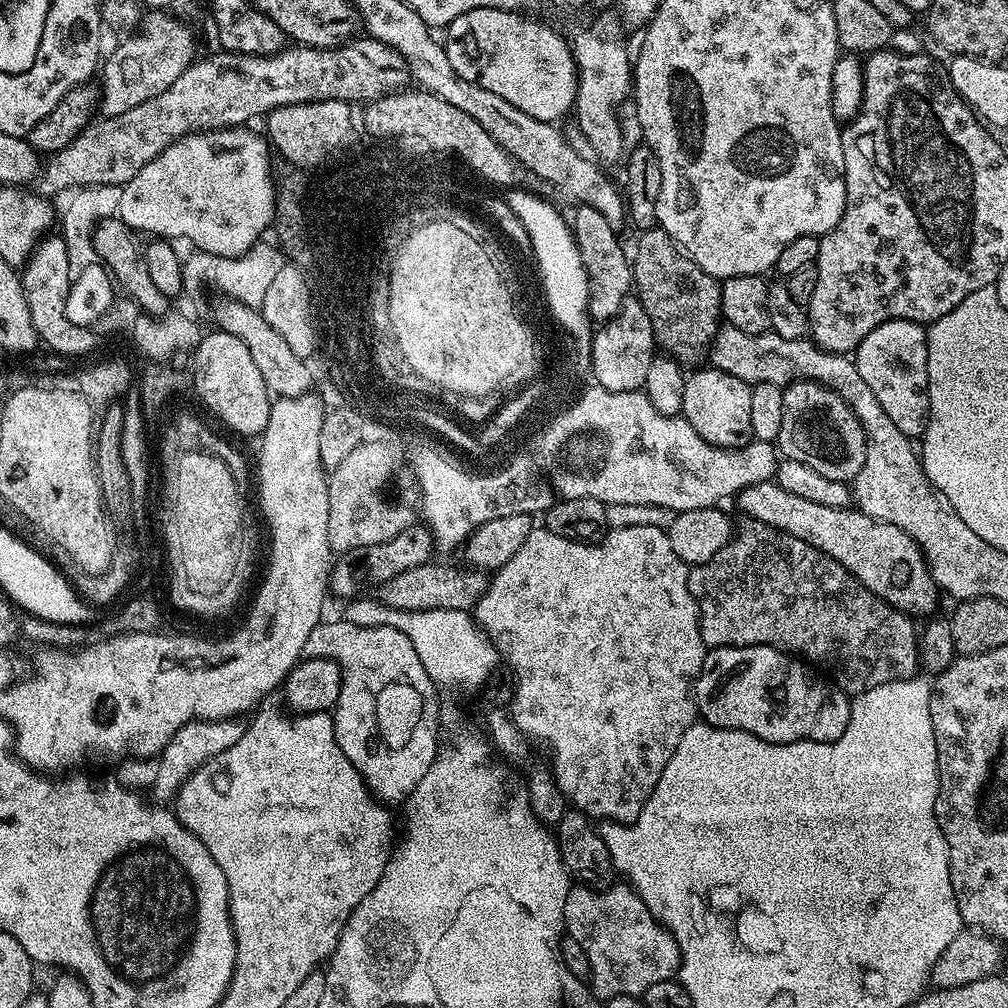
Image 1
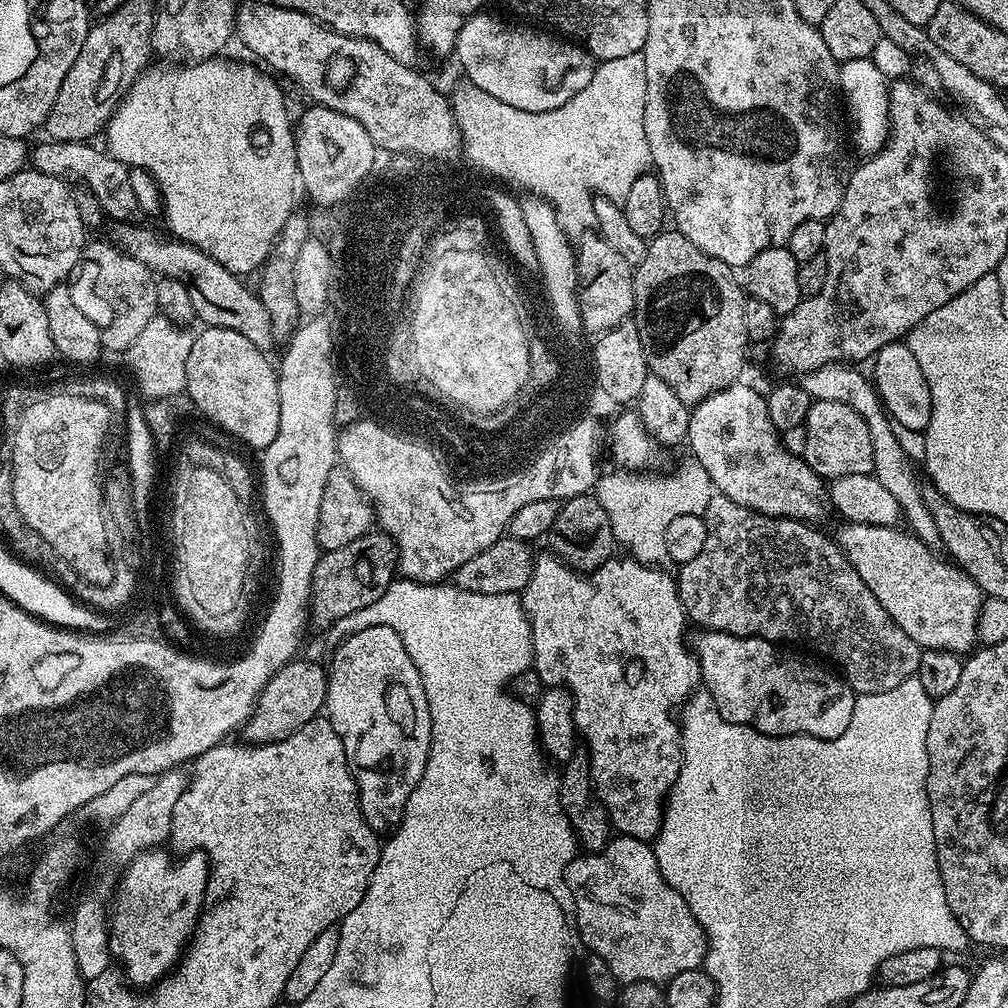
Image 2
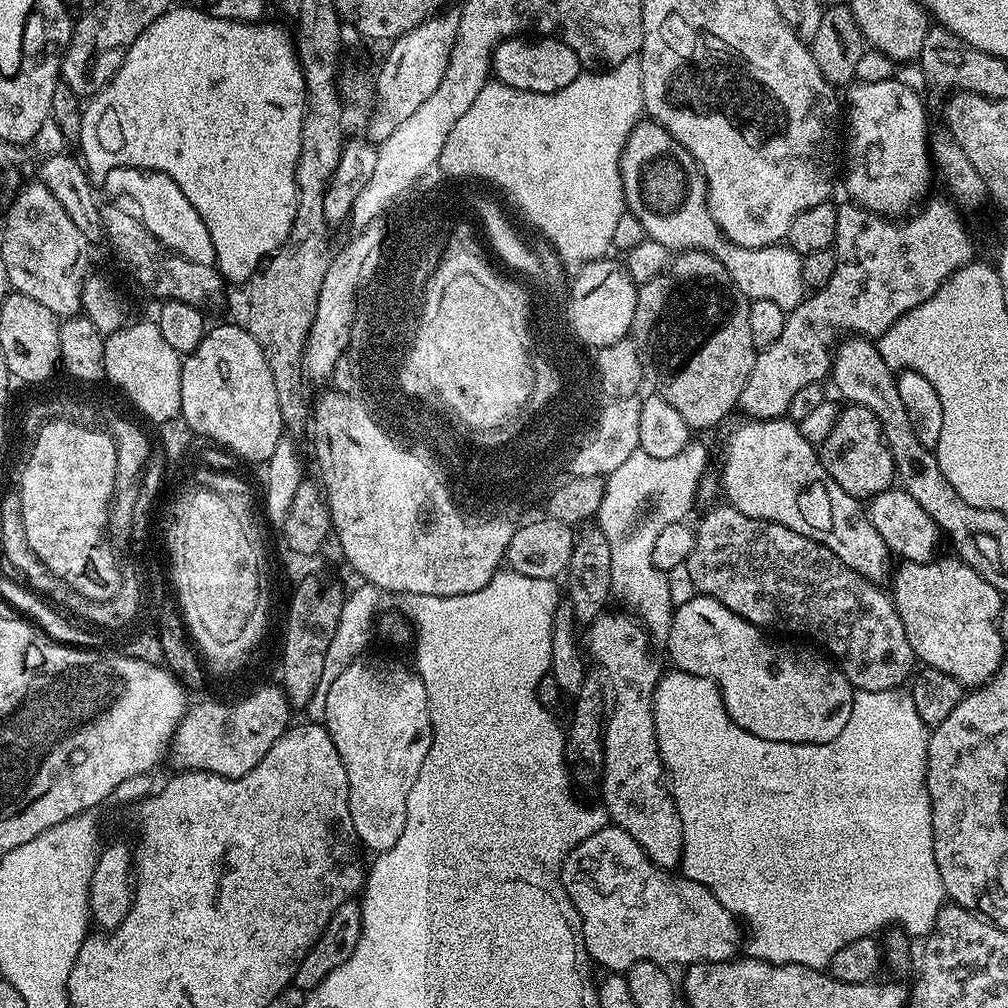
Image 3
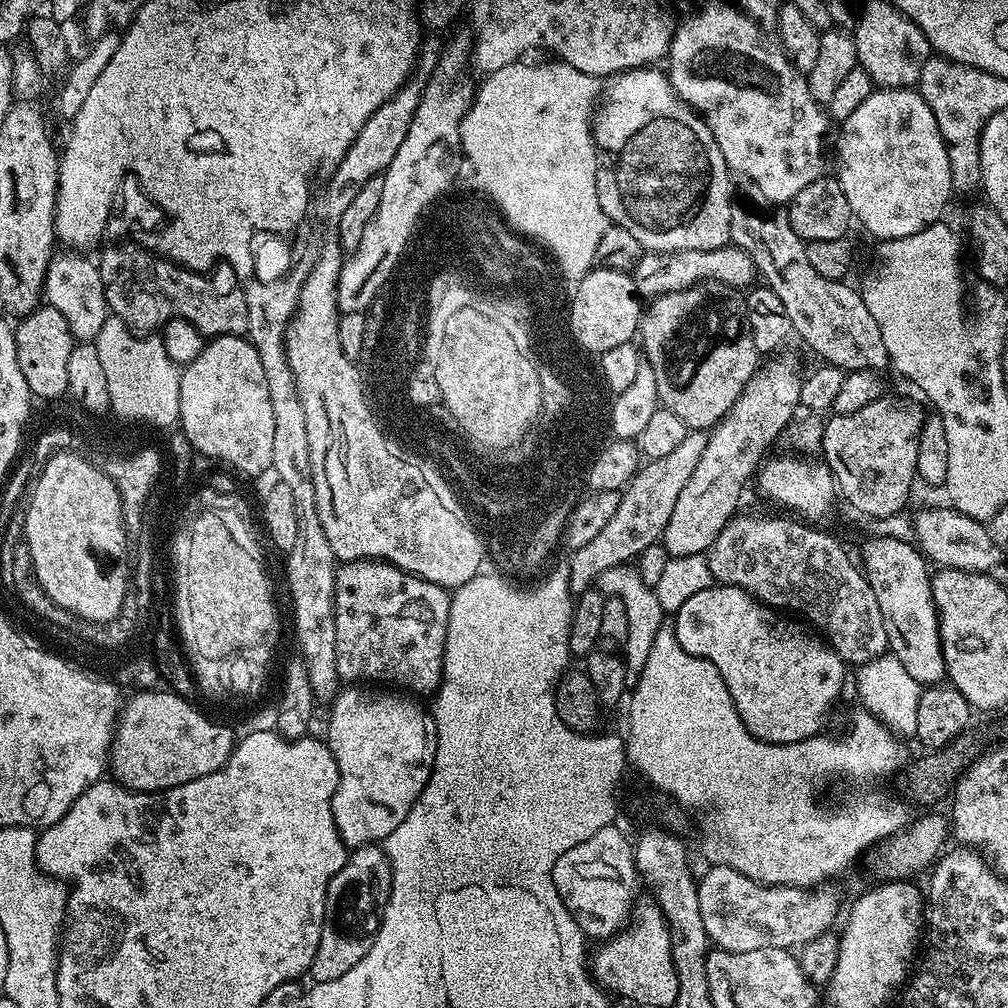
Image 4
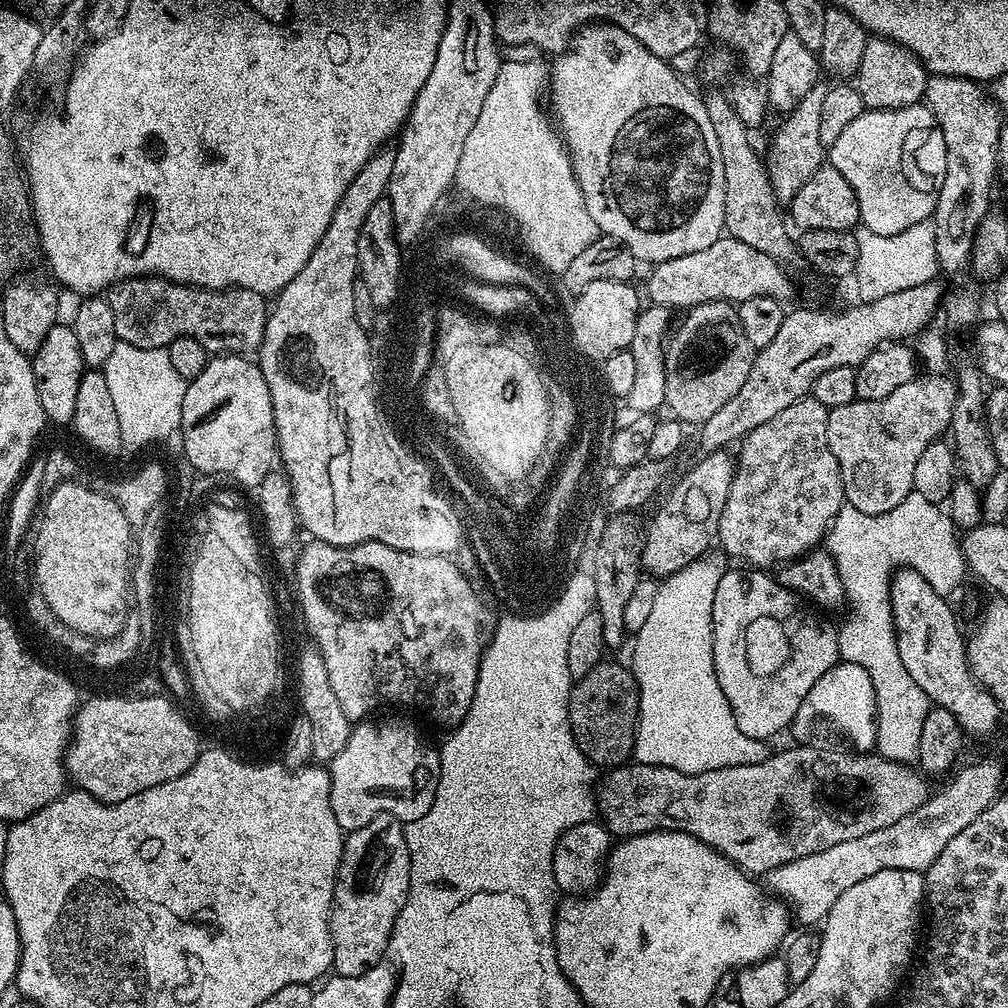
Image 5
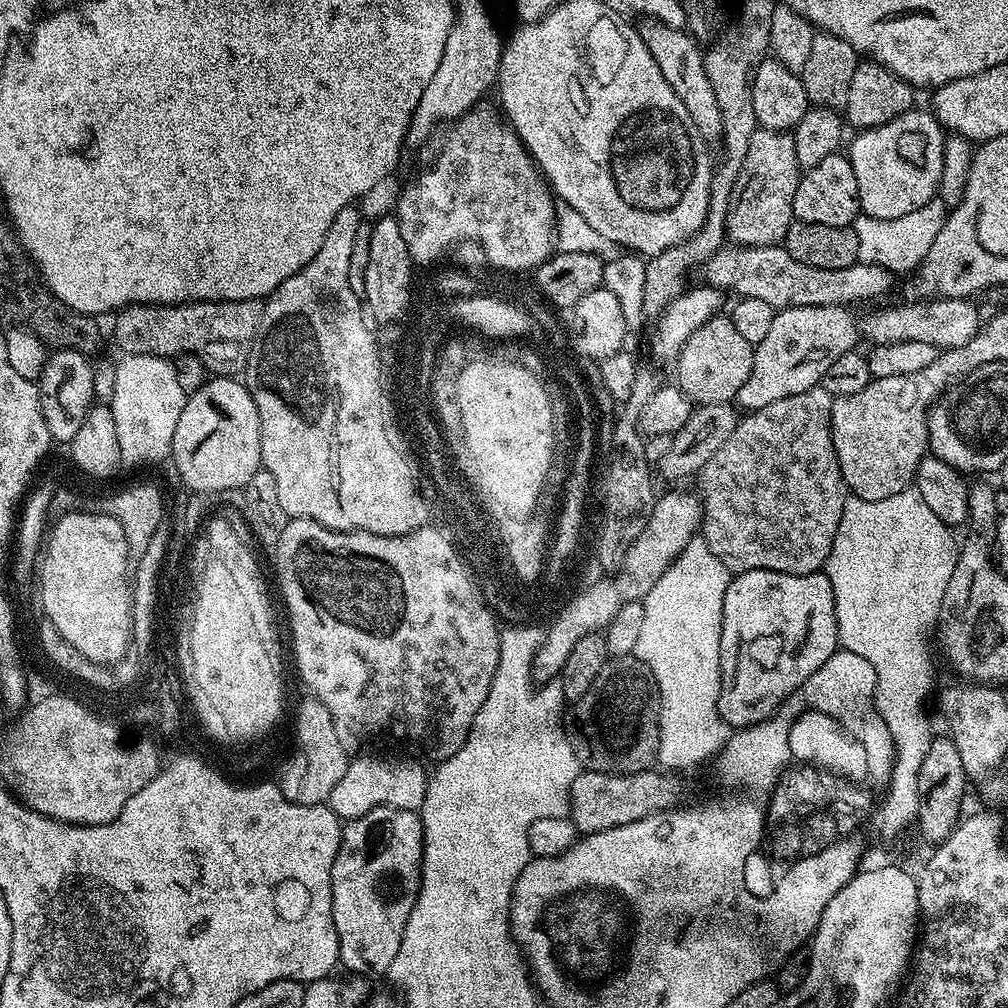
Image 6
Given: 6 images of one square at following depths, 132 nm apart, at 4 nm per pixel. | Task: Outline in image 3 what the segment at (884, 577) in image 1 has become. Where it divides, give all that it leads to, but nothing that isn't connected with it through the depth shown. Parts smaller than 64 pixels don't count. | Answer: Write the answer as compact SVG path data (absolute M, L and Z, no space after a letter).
M933 558L926 562L909 560L901 563L890 580L892 603L898 610L898 618L902 618L902 626L906 630L906 638L910 642L912 653L916 655L921 665L942 670L942 674L950 674L950 678L965 686L979 686L999 672L1000 664L1006 658L1004 652L1006 640L1000 635L996 625L1000 616L1002 593L994 586L990 586L990 582L982 578L982 574L978 574L963 560L940 559Z

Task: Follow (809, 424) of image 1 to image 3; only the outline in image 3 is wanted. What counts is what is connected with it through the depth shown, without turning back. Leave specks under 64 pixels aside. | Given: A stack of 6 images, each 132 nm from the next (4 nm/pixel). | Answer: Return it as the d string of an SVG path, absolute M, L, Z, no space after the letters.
M848 404L845 409L844 413L841 411L837 415L836 421L828 429L828 436L819 445L820 460L834 482L838 482L842 490L846 490L846 494L857 498L871 498L893 487L896 467L884 441L878 418L874 418L870 410L857 404Z

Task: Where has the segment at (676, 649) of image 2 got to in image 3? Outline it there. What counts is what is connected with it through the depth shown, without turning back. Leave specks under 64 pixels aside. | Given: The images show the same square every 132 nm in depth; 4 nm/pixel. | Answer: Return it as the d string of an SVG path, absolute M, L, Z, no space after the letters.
M613 610L604 611L604 613L601 614L599 618L592 621L591 624L587 625L587 627L585 627L582 632L583 651L587 653L589 657L591 657L590 655L592 655L593 658L596 659L597 662L600 663L602 667L604 667L605 673L603 672L603 675L606 677L606 680L607 680L606 675L608 675L608 680L610 683L612 683L612 692L610 688L610 707L607 709L606 719L604 722L604 774L602 777L602 789L604 788L604 801L602 801L602 807L604 811L608 813L609 821L611 821L611 823L615 825L615 827L621 828L622 830L626 830L626 834L630 834L630 838L634 838L634 842L638 842L638 846L642 846L642 850L644 851L644 853L646 853L646 855L649 856L649 858L653 860L653 862L657 864L658 867L663 868L665 870L672 870L672 869L675 869L677 865L679 865L680 855L682 854L682 850L684 849L684 827L682 826L682 822L680 821L680 815L678 814L678 810L676 809L676 799L674 799L672 796L670 780L669 780L669 777L666 775L664 759L660 757L660 751L658 750L658 742L656 741L656 731L654 730L654 714L652 713L652 695L654 694L654 690L656 689L656 683L660 681L660 677L662 675L662 667L660 668L659 662L656 661L654 657L652 657L653 645L650 643L650 635L647 629L644 627L644 625L642 625L640 620L638 620L635 615L629 614L627 611L624 611L624 610L621 610L622 612L612 612L612 611Z

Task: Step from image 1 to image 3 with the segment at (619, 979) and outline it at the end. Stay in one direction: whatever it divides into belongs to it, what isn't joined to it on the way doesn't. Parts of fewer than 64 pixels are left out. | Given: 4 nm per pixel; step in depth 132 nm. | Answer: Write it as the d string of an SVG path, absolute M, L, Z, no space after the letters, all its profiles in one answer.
M609 826L598 830L594 834L590 834L590 838L586 838L586 842L582 842L569 856L564 860L564 864L560 867L560 881L564 884L566 894L574 902L574 906L580 915L580 929L584 931L584 945L588 951L589 957L597 965L601 964L609 973L627 973L628 969L633 968L638 962L649 960L652 964L661 966L669 966L668 964L680 964L679 966L687 966L690 964L709 964L710 962L722 962L723 960L731 960L737 955L736 952L741 951L742 940L740 944L740 932L736 929L738 925L737 917L732 912L718 902L718 898L714 898L714 894L706 886L702 886L693 880L685 880L683 878L675 880L671 871L660 868L644 853L642 846L638 846L638 842L634 842L634 838L630 838L630 834L626 834L626 830L615 826Z

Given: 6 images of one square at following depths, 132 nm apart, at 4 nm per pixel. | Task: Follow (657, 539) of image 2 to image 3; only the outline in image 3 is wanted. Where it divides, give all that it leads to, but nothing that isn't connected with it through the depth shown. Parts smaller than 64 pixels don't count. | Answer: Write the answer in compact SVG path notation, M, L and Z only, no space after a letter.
M692 438L686 446L682 446L682 454L675 455L674 458L655 458L638 449L632 452L632 455L619 468L605 477L603 498L599 503L596 524L607 535L607 540L610 542L612 593L626 604L624 606L631 613L637 616L655 643L662 644L668 640L674 607L671 602L667 573L658 570L658 566L654 566L654 541L661 532L662 526L672 521L685 521L688 518L688 511L698 504L700 481L706 475L704 467L707 464L707 446L702 441Z

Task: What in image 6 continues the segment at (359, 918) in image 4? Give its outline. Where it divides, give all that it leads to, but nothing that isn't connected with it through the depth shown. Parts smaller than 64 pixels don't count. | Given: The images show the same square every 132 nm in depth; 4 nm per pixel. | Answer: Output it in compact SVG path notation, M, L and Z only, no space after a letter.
M375 808L374 810L370 810L366 814L362 814L358 817L357 820L349 820L347 823L343 825L342 831L340 833L340 849L338 850L338 854L334 858L334 866L332 867L332 921L334 922L334 926L336 927L336 933L338 934L338 942L340 943L340 964L343 967L348 967L352 974L364 974L360 972L380 972L380 974L387 973L388 967L390 966L390 962L394 962L394 954L398 954L398 946L402 942L402 934L404 933L404 927L406 926L406 922L408 921L408 915L410 914L410 910L414 907L417 907L416 902L416 889L420 886L420 863L422 862L422 858L424 857L424 827L422 826L422 822L420 821L419 815L413 809L410 808Z

